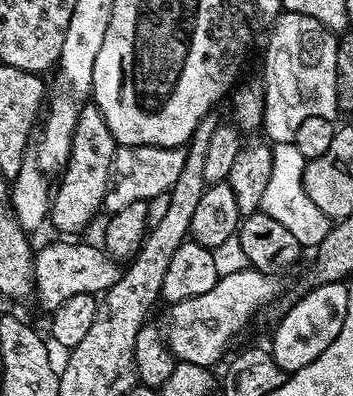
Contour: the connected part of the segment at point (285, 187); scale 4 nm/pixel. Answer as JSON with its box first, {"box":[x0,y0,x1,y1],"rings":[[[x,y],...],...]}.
{"box":[261,143,331,249],"rings":[[[292,143],[273,144],[272,150],[271,178],[267,178],[267,190],[263,190],[261,211],[275,218],[275,222],[287,226],[287,230],[291,230],[291,234],[295,234],[295,238],[299,238],[299,242],[306,249],[316,249],[323,242],[323,238],[327,238],[331,221],[327,214],[323,214],[323,210],[319,210],[319,206],[315,206],[315,202],[311,202],[311,198],[307,198],[307,190],[303,186],[306,158],[299,154],[299,150]]]}

